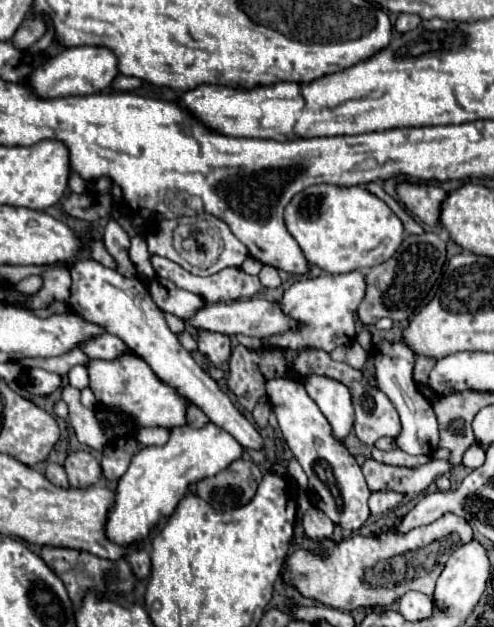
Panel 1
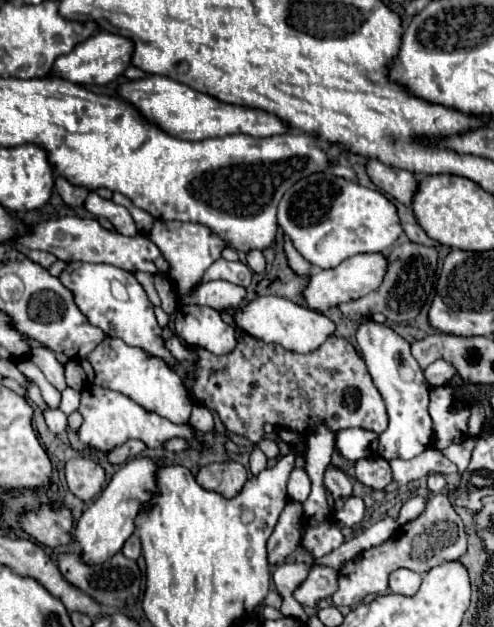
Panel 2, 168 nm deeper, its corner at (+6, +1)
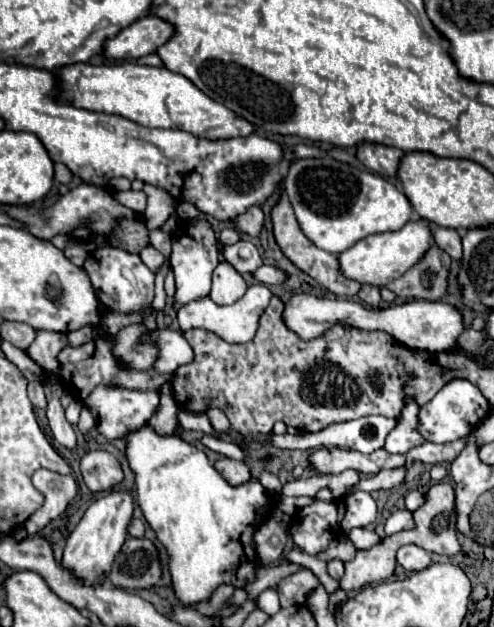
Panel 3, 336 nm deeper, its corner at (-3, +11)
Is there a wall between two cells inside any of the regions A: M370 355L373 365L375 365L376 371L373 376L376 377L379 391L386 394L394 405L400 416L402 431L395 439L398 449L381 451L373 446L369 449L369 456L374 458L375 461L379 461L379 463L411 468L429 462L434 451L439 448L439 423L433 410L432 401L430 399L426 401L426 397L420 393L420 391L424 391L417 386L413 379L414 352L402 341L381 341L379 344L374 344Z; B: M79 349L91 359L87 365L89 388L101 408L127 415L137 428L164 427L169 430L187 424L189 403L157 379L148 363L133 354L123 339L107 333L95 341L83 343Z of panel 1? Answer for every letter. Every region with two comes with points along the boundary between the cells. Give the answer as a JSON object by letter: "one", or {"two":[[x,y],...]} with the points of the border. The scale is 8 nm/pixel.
{"A":{"two":[[398,448],[410,454],[421,453],[428,454],[431,457]]},"B":{"two":[[131,353],[112,361],[102,361],[97,358],[91,360]]}}

